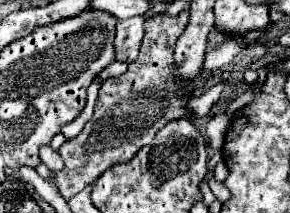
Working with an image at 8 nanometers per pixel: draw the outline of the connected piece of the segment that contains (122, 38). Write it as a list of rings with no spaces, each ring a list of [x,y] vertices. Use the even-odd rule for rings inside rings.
[[[131,17],[131,19],[119,19],[115,27],[115,57],[121,63],[131,63],[137,53],[143,39],[143,23],[145,17]]]

